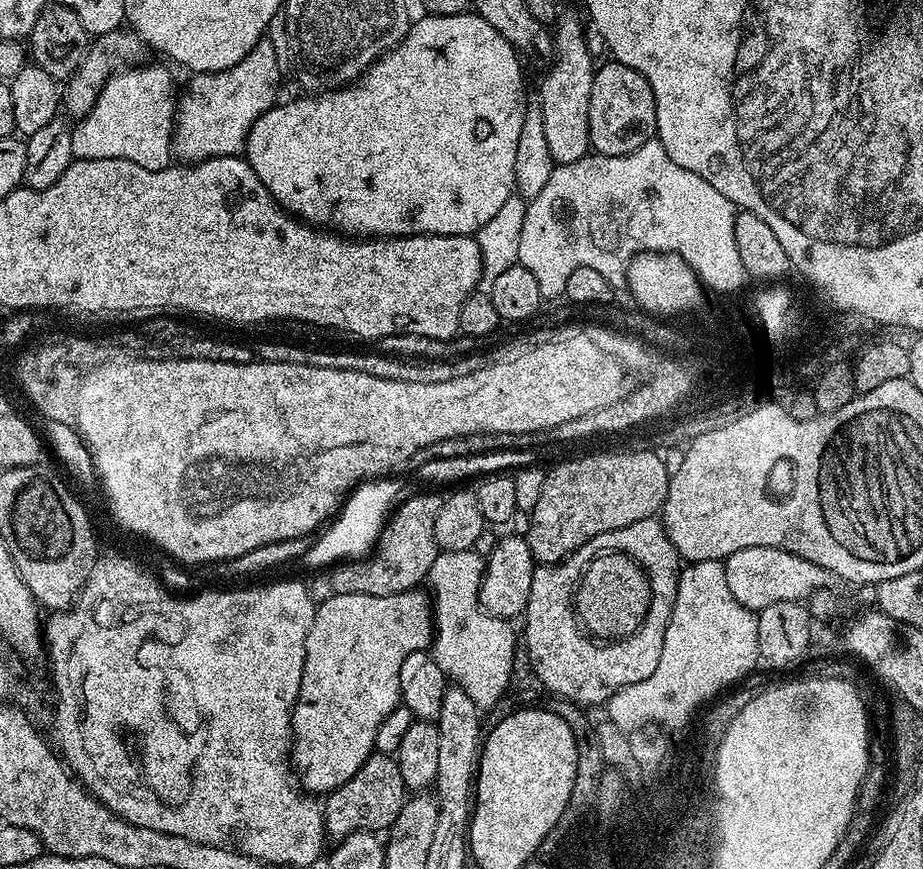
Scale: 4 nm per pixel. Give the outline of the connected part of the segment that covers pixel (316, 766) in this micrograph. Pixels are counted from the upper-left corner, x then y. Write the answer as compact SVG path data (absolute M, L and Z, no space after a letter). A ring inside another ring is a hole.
M413 590L402 594L389 596L375 596L374 594L338 594L329 595L328 600L320 600L316 606L314 622L310 626L310 634L306 638L306 662L302 670L302 686L298 690L296 705L292 708L292 747L290 749L290 763L298 777L303 791L308 794L327 794L333 792L342 782L350 782L354 774L368 761L376 746L378 726L386 722L390 710L401 707L400 671L402 662L412 652L425 651L434 640L434 609L430 603L427 591Z

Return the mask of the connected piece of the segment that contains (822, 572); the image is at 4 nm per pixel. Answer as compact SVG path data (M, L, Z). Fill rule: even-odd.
M748 547L728 556L724 562L727 585L744 608L759 612L782 601L805 601L813 592L821 591L832 580L831 573L816 563L776 547Z

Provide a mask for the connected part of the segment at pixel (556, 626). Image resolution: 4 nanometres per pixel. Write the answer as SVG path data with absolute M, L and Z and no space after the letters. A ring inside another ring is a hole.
M659 519L643 520L642 522L634 522L634 526L622 526L622 530L610 530L606 534L598 534L598 538L590 538L590 542L586 542L586 546L582 546L574 554L566 557L560 564L541 564L533 570L533 582L530 585L530 596L527 606L522 613L522 621L524 620L524 632L522 628L522 640L528 643L528 656L536 663L537 681L541 685L552 684L548 690L552 693L556 688L556 680L560 680L560 691L556 694L561 697L563 692L568 692L565 700L575 701L576 704L584 700L584 696L592 696L592 700L599 700L600 696L610 699L613 696L615 688L625 688L634 682L642 682L642 678L650 678L648 672L654 674L652 664L656 662L656 656L662 656L662 642L666 638L666 626L670 622L670 614L674 614L674 602L678 598L678 582L680 581L680 569L682 567L682 557L678 554L678 550L674 546L674 542L670 542L670 538L666 534L663 523ZM599 548L625 548L628 552L632 552L632 556L640 556L640 560L644 560L644 564L648 564L648 569L652 572L652 601L650 602L649 614L652 615L652 628L648 628L648 668L636 668L636 664L644 664L644 660L636 660L636 656L644 656L644 648L640 648L640 644L644 644L644 640L632 640L629 636L624 639L624 648L616 648L616 680L572 680L572 668L560 668L560 676L556 676L556 668L552 668L552 664L556 664L556 647L557 642L560 643L560 652L572 652L572 648L568 648L568 644L580 644L580 638L585 634L581 631L582 625L575 613L574 593L576 585L588 569L588 555L593 550Z

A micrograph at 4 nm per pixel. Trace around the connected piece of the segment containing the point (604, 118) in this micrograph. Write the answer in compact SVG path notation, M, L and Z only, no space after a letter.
M619 62L599 65L590 90L590 148L598 156L621 156L656 136L656 99L638 70Z

